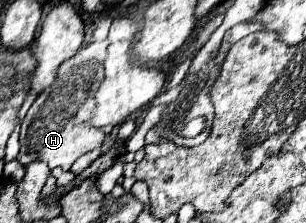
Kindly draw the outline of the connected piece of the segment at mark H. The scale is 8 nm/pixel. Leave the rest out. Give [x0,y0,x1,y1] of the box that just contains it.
[16,39,108,171]

